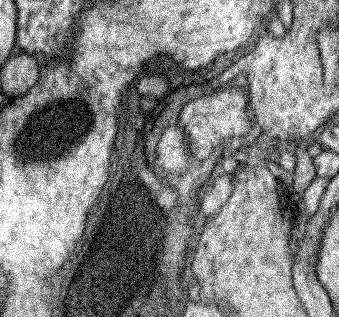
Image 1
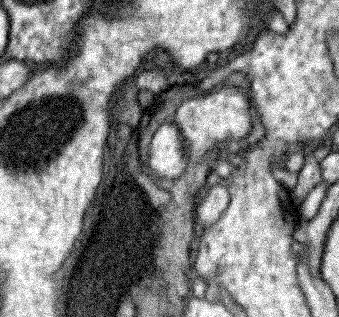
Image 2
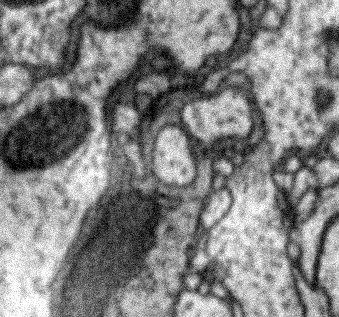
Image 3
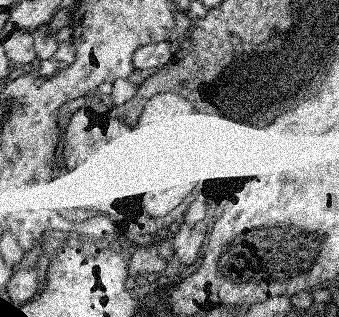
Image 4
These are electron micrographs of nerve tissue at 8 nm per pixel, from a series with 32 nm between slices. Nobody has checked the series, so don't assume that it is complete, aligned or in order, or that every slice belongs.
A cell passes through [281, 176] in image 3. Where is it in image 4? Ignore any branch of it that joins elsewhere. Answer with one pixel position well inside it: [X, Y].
[65, 54]

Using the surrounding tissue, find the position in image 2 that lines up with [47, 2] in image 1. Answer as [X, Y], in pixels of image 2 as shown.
[42, 10]

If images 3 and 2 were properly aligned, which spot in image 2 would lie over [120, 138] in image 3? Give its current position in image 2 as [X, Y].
[120, 130]

